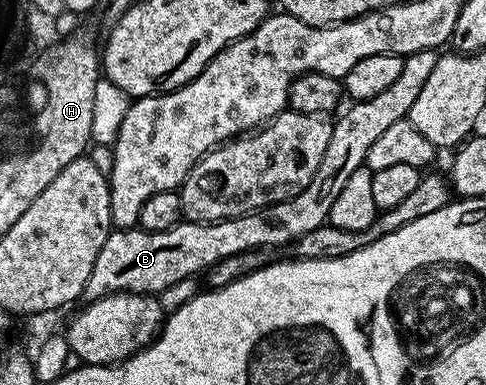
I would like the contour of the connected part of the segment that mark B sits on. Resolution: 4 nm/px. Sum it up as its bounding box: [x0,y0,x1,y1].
[82,49,438,302]

